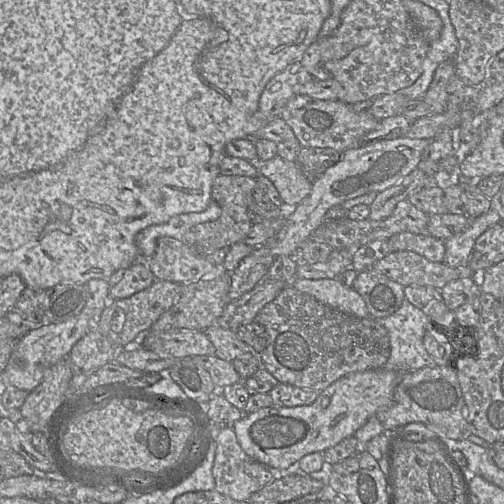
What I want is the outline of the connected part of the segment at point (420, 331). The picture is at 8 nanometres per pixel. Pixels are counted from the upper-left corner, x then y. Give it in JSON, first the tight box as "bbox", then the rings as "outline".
{"bbox":[373,299,435,373],"outline":[[[405,299],[401,307],[386,318],[373,318],[383,326],[390,339],[390,355],[385,370],[405,373],[435,366],[423,345],[423,337],[431,330],[431,321],[424,311]]]}

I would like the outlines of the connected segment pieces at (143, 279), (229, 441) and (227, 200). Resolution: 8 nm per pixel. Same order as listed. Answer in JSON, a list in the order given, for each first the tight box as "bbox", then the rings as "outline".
[{"bbox":[109,260,156,300],"outline":[[[138,260],[125,269],[121,278],[110,286],[109,300],[124,299],[150,287],[156,278],[145,260]]]},{"bbox":[212,428,281,501],"outline":[[[223,428],[217,434],[215,442],[216,442],[216,453],[215,453],[215,460],[214,460],[214,464],[213,464],[212,474],[213,474],[213,477],[215,479],[215,490],[218,491],[219,493],[223,494],[223,495],[226,495],[226,496],[228,496],[228,497],[230,497],[230,498],[232,498],[234,500],[237,500],[237,501],[248,501],[253,493],[255,493],[258,490],[262,489],[264,486],[269,484],[277,476],[277,474],[281,473],[281,472],[273,471],[268,466],[266,466],[266,465],[254,460],[249,455],[247,455],[244,452],[244,450],[242,449],[242,447],[240,446],[233,428]]]},{"bbox":[184,175,257,256],"outline":[[[218,175],[211,189],[211,196],[221,207],[221,216],[212,222],[205,222],[191,227],[184,236],[184,243],[204,256],[210,256],[215,251],[231,247],[243,242],[253,224],[249,218],[248,205],[253,199],[253,191],[257,187],[256,180],[247,176]]]}]

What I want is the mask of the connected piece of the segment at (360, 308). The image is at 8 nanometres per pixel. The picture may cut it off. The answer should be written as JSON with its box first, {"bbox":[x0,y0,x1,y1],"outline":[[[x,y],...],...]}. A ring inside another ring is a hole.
{"bbox":[292,278,370,318],"outline":[[[297,278],[292,287],[344,314],[359,318],[370,317],[361,295],[352,287],[344,286],[337,278],[317,280]]]}

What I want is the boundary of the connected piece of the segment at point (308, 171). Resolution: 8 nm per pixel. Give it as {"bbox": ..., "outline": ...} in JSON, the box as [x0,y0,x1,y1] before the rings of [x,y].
{"bbox":[296,147,342,181],"outline":[[[301,147],[296,162],[304,174],[314,181],[336,164],[341,155],[342,153],[331,148]]]}

